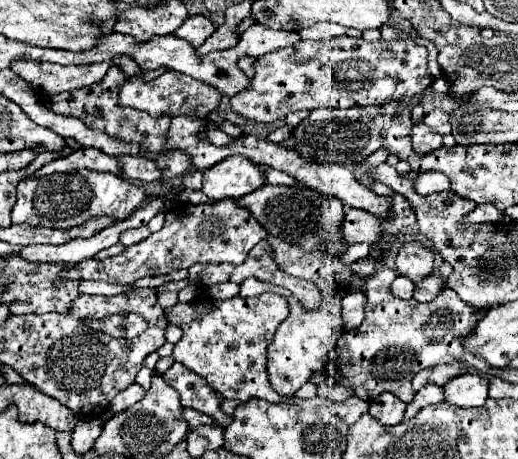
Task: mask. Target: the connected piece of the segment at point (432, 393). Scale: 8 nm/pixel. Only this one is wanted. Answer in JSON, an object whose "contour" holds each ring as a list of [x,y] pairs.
{"contour":[[[426,384],[424,388],[420,388],[414,396],[414,400],[408,404],[406,408],[406,416],[404,420],[410,420],[412,416],[416,416],[424,406],[430,406],[430,404],[440,404],[444,402],[444,390],[442,386],[436,386],[436,384]]]}

